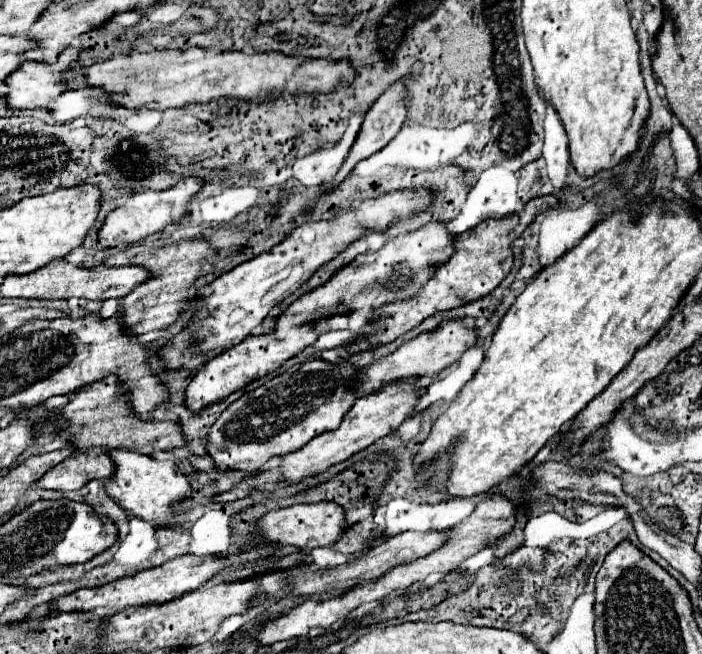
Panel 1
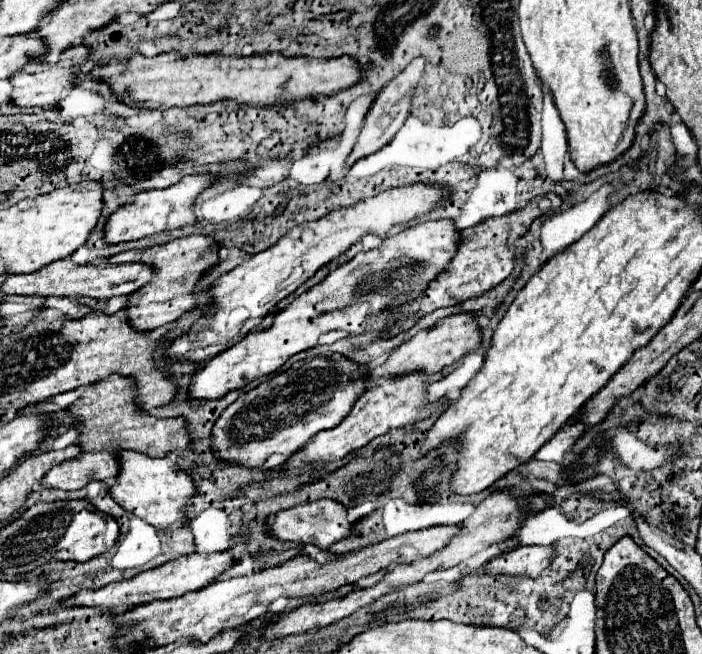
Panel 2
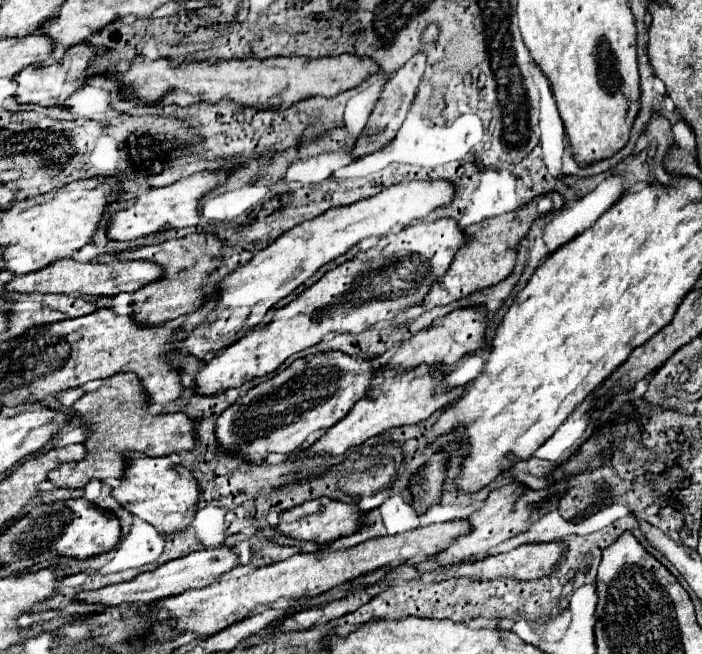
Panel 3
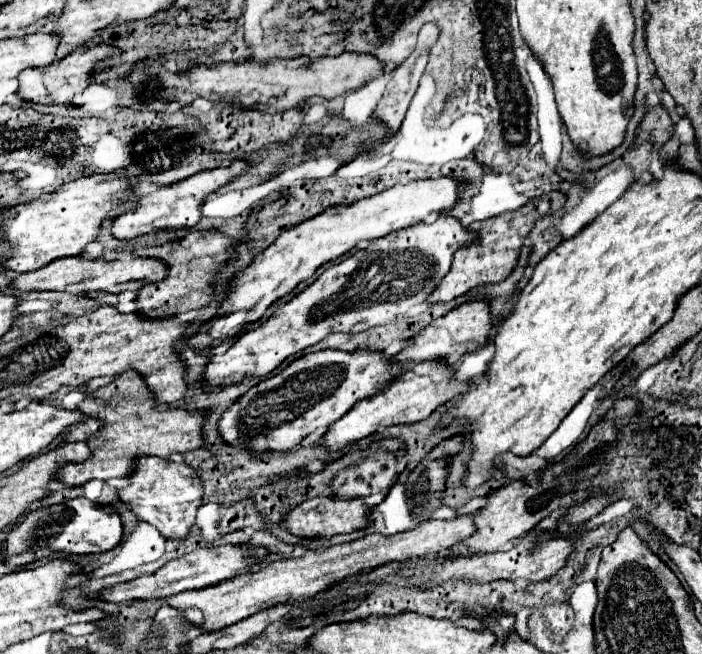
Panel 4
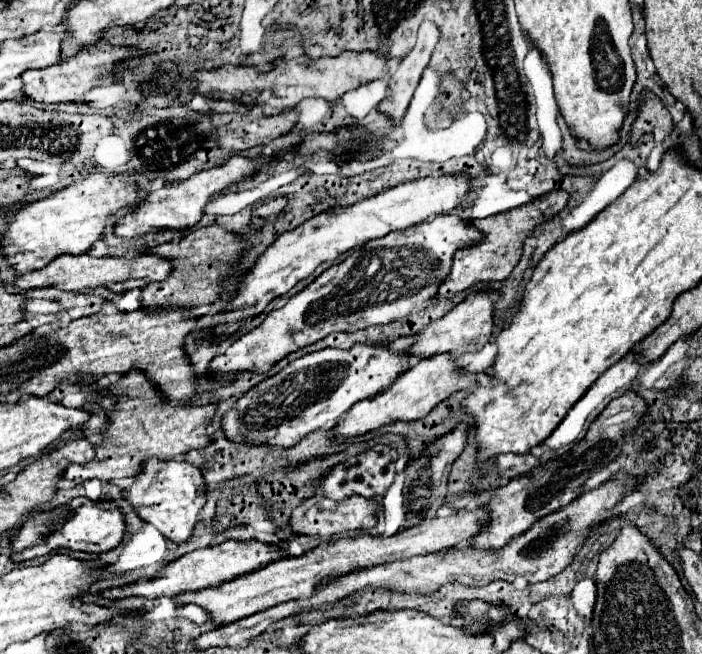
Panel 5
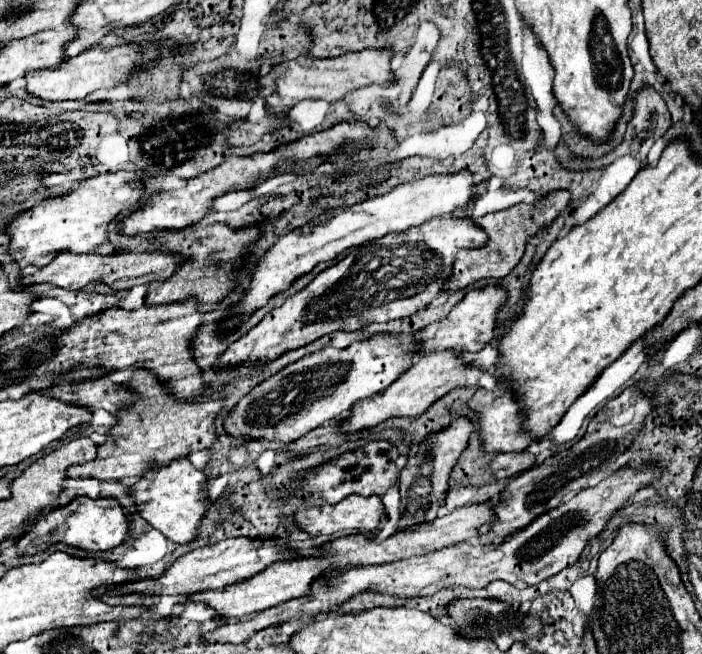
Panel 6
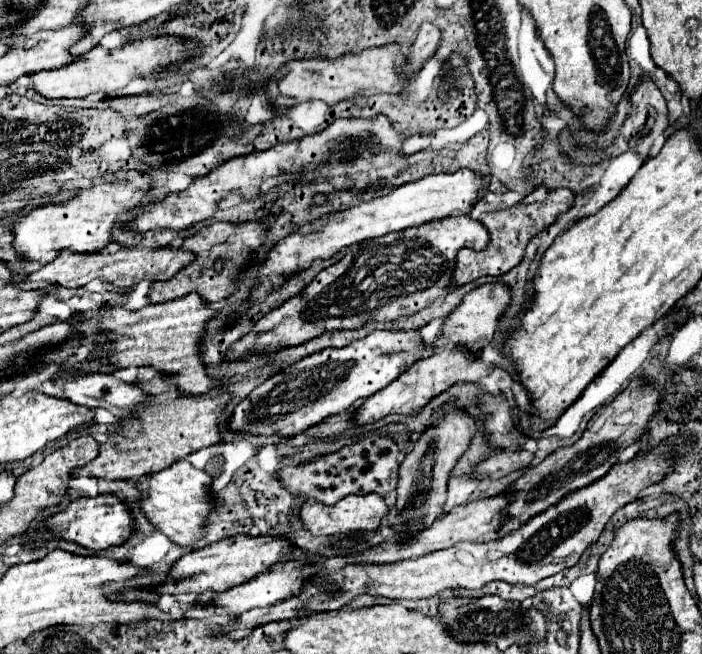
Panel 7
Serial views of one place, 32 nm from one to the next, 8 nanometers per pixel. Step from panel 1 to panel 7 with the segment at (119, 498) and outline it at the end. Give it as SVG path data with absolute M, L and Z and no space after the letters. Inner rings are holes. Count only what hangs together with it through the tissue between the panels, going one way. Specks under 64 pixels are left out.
M178 460L172 466L156 472L150 480L140 482L138 488L142 492L142 512L150 518L150 522L166 534L178 546L194 546L200 542L208 528L208 516L214 512L214 494L210 492L212 476L204 470L194 468L186 460Z

